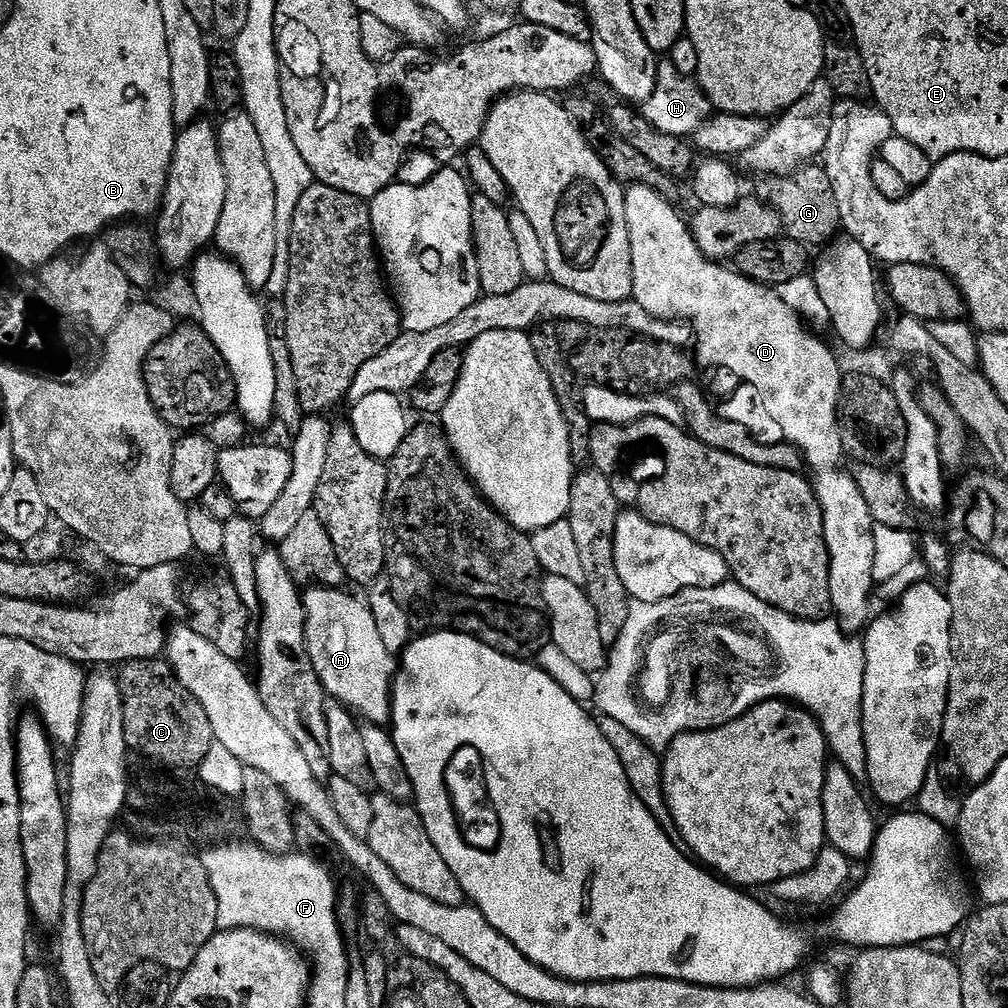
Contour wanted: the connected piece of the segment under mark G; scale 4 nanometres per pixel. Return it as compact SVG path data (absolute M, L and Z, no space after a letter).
M818 164L805 165L786 176L763 177L757 184L757 199L772 206L780 218L785 235L807 248L827 245L841 229L841 215L832 183L824 168Z

